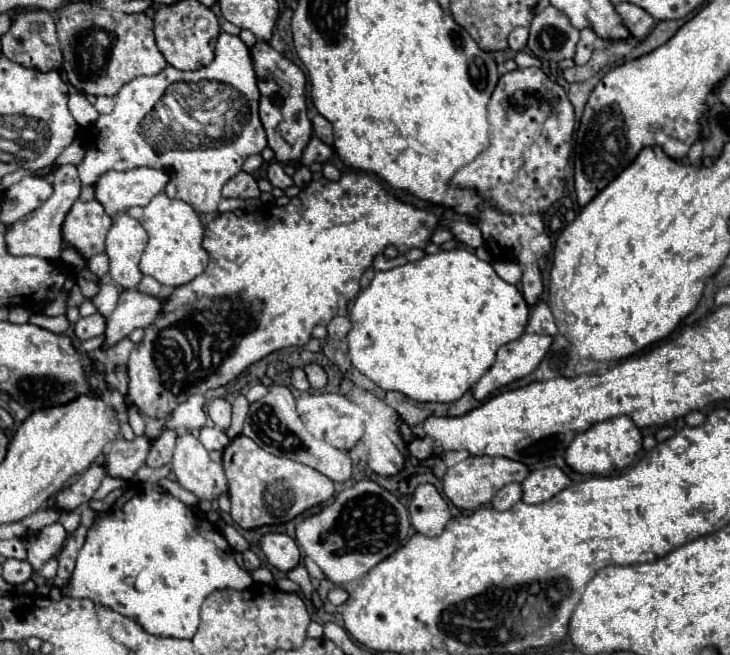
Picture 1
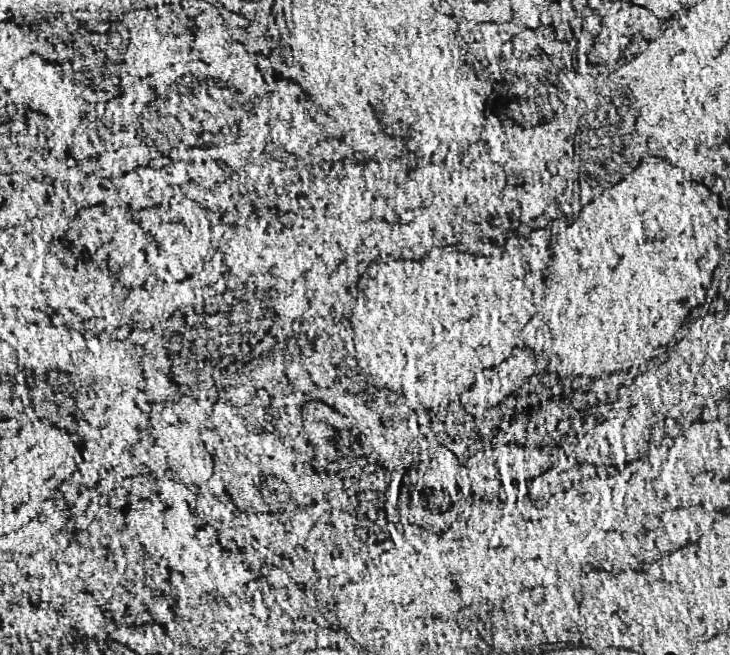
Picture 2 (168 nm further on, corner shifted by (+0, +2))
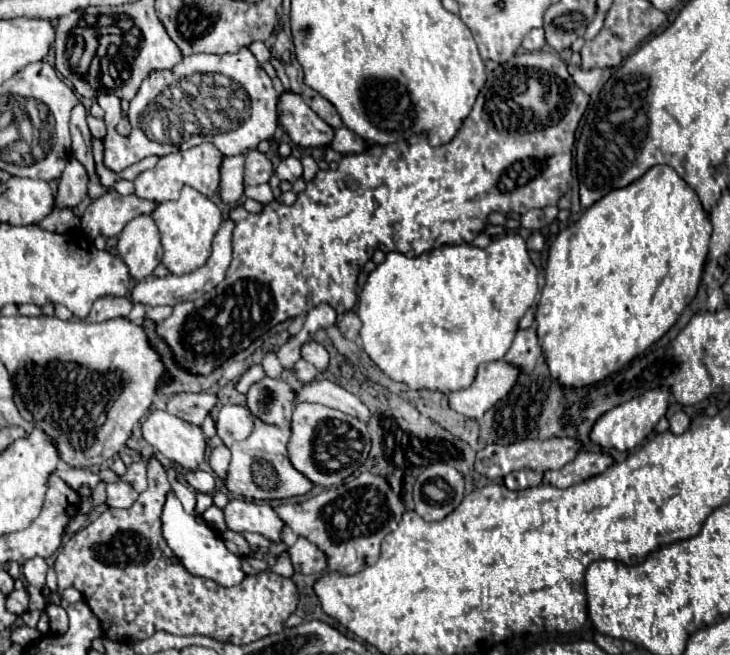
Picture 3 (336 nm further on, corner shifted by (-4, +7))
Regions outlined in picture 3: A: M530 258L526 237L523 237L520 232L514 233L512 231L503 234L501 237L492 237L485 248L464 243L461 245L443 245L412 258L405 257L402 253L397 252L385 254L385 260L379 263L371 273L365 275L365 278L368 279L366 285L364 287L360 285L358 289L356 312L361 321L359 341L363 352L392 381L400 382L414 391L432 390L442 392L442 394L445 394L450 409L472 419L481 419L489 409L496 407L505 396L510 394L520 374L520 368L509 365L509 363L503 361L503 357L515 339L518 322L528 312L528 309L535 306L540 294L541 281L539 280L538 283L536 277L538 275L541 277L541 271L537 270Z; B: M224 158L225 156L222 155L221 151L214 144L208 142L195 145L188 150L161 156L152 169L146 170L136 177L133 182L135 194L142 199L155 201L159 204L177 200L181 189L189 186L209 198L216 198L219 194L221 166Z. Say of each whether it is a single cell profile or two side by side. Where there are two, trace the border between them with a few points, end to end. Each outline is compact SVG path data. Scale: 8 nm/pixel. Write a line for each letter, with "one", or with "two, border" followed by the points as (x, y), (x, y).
A: two, border (502, 360), (483, 362), (476, 369), (470, 384), (444, 393)
B: one

